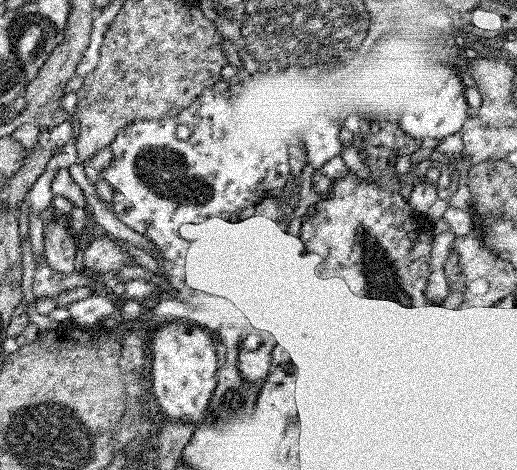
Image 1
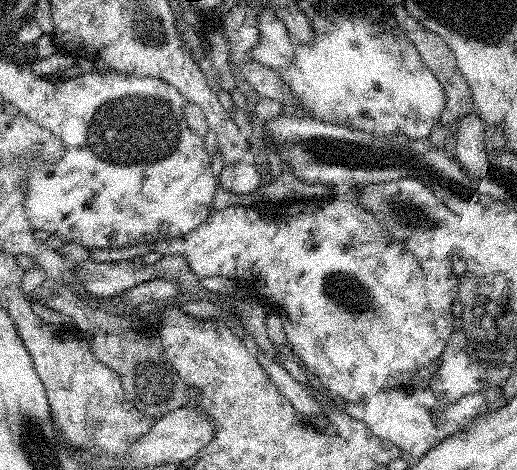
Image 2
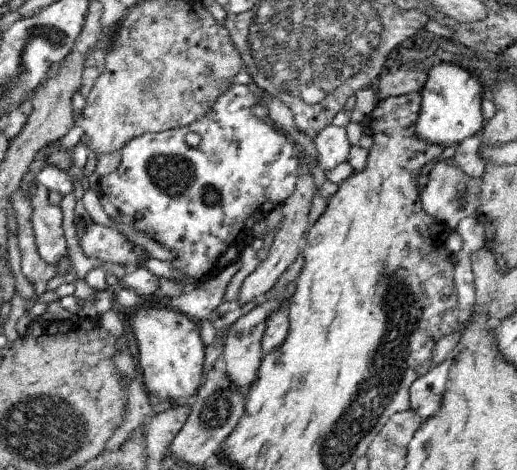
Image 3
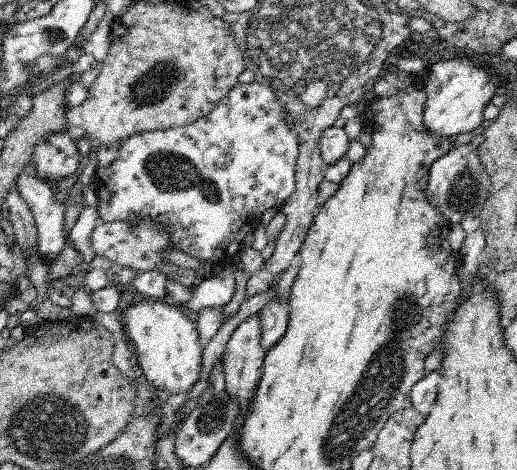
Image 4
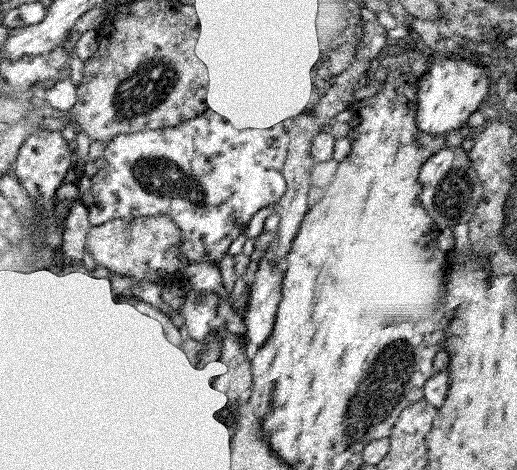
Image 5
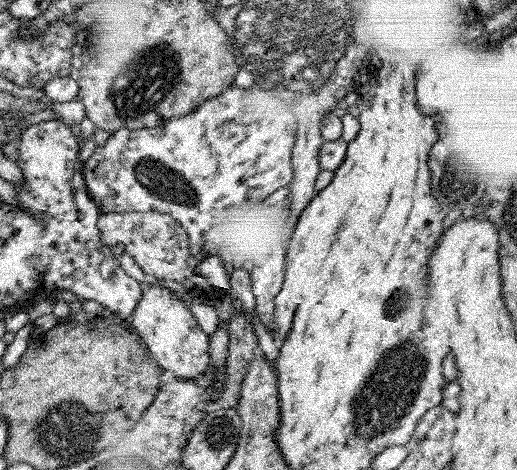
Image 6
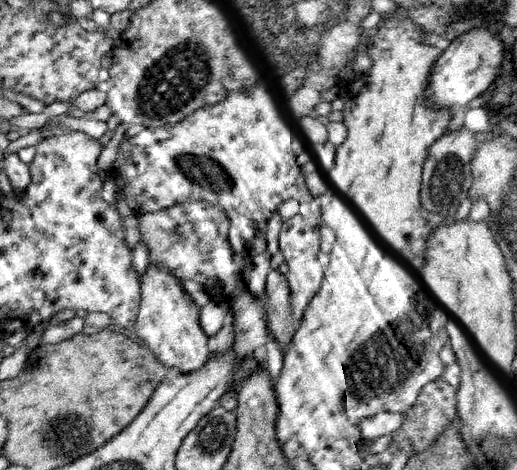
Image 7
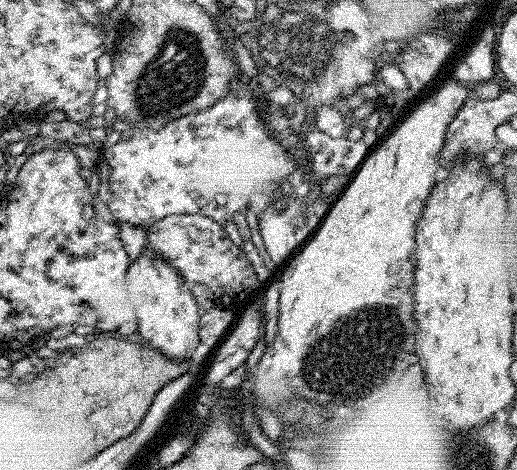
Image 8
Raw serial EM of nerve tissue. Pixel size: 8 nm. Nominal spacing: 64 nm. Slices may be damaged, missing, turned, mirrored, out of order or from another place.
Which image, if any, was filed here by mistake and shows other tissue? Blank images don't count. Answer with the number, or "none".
2

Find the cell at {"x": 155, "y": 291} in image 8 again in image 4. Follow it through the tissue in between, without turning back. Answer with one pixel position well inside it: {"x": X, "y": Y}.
{"x": 166, "y": 343}

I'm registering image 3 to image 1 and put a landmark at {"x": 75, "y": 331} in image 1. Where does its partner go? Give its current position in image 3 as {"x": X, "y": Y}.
{"x": 64, "y": 323}

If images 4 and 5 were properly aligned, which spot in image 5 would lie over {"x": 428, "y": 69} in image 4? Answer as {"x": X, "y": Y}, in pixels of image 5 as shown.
{"x": 416, "y": 75}

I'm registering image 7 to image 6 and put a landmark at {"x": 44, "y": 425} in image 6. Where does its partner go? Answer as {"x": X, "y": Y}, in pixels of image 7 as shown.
{"x": 40, "y": 429}

